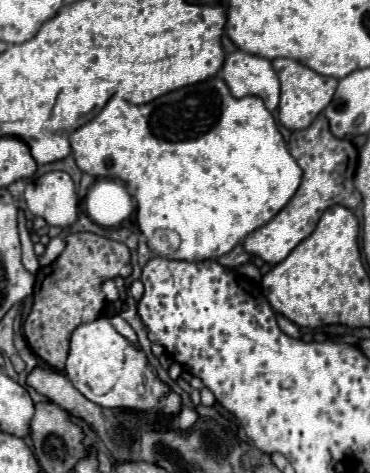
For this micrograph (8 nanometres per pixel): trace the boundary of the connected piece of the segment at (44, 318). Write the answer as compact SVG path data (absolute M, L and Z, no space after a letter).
M93 232L67 234L61 256L53 264L39 268L35 274L35 304L23 324L23 332L31 350L43 358L49 367L64 371L73 328L95 320L101 314L101 282L117 276L127 278L129 274L131 256L125 244Z

